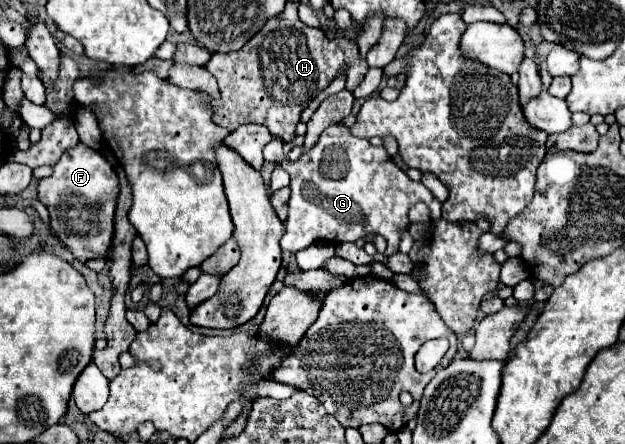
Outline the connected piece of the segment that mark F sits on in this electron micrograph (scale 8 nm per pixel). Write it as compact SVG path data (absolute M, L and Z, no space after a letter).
M85 144L69 148L69 152L65 152L61 160L53 166L53 174L49 178L43 178L43 184L39 186L39 200L41 204L47 206L51 214L51 228L55 236L81 262L97 256L103 258L109 256L117 194L119 194L117 174L99 152Z

